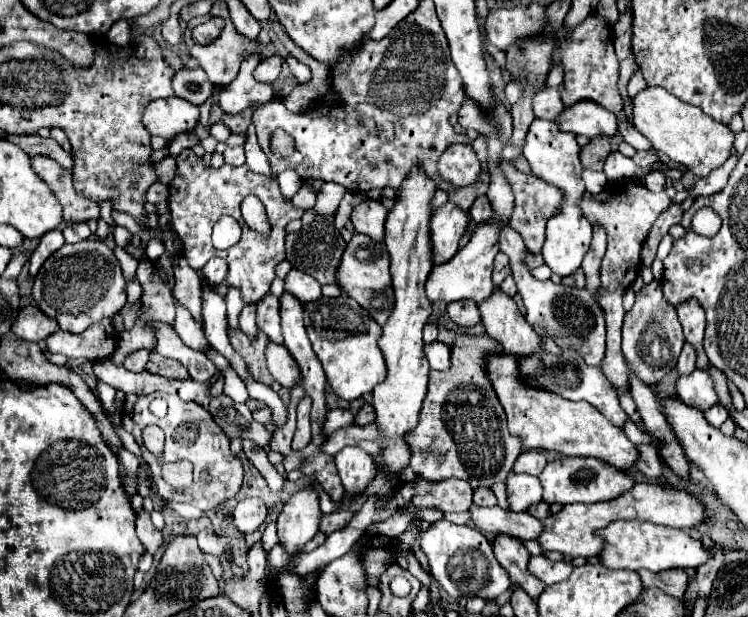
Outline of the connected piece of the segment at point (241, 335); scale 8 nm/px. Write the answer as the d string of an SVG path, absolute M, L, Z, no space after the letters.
M239 326L227 328L227 334L229 334L231 346L243 356L247 372L251 374L251 378L255 382L271 386L275 380L269 374L267 364L265 364L265 348L269 346L269 338L265 334L261 334L261 330L259 330L259 334L255 338L251 338Z

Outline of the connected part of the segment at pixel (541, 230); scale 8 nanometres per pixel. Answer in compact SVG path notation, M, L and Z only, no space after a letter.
M509 160L501 162L501 170L505 172L505 178L509 180L509 186L515 196L515 206L513 206L513 216L509 220L509 226L523 236L523 242L531 254L541 254L539 246L545 244L545 224L553 216L553 212L559 208L561 192L557 188L545 184L543 180L537 180L537 176L533 176L533 174L515 170Z

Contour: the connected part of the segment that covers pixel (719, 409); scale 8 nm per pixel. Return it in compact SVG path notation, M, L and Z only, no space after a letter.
M715 404L715 406L709 408L709 410L705 410L703 414L705 414L705 418L709 420L709 424L713 424L713 428L719 428L719 426L729 418L727 410L725 410L723 406L719 406L719 404Z

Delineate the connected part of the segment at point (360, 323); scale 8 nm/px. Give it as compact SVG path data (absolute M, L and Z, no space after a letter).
M345 294L337 298L321 298L319 302L305 306L305 328L317 358L323 364L325 376L333 392L343 400L357 400L369 396L373 388L385 380L387 366L377 340L381 338L381 326L359 304Z

